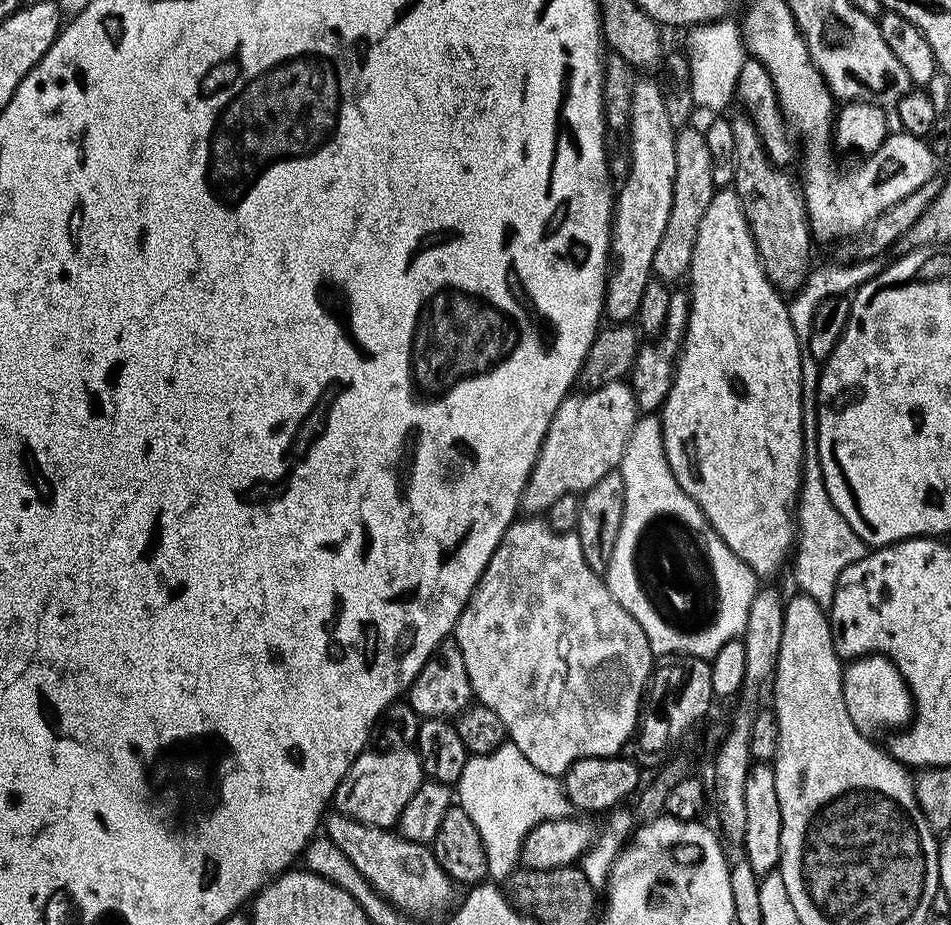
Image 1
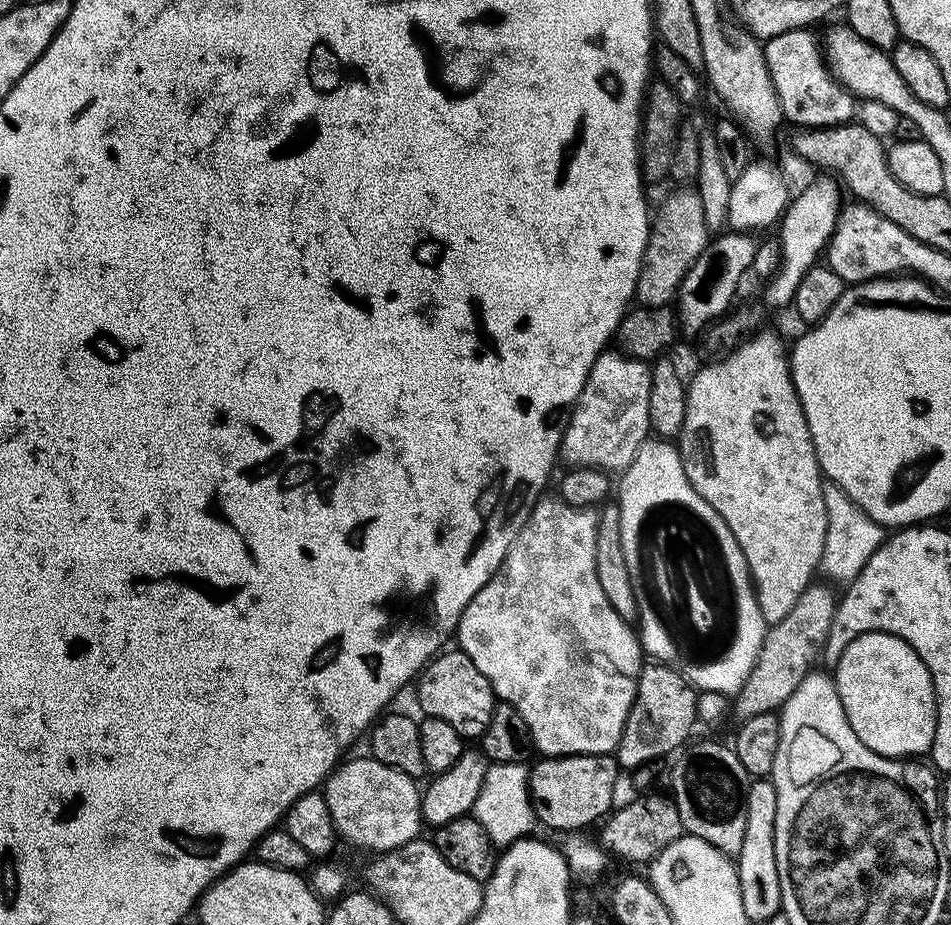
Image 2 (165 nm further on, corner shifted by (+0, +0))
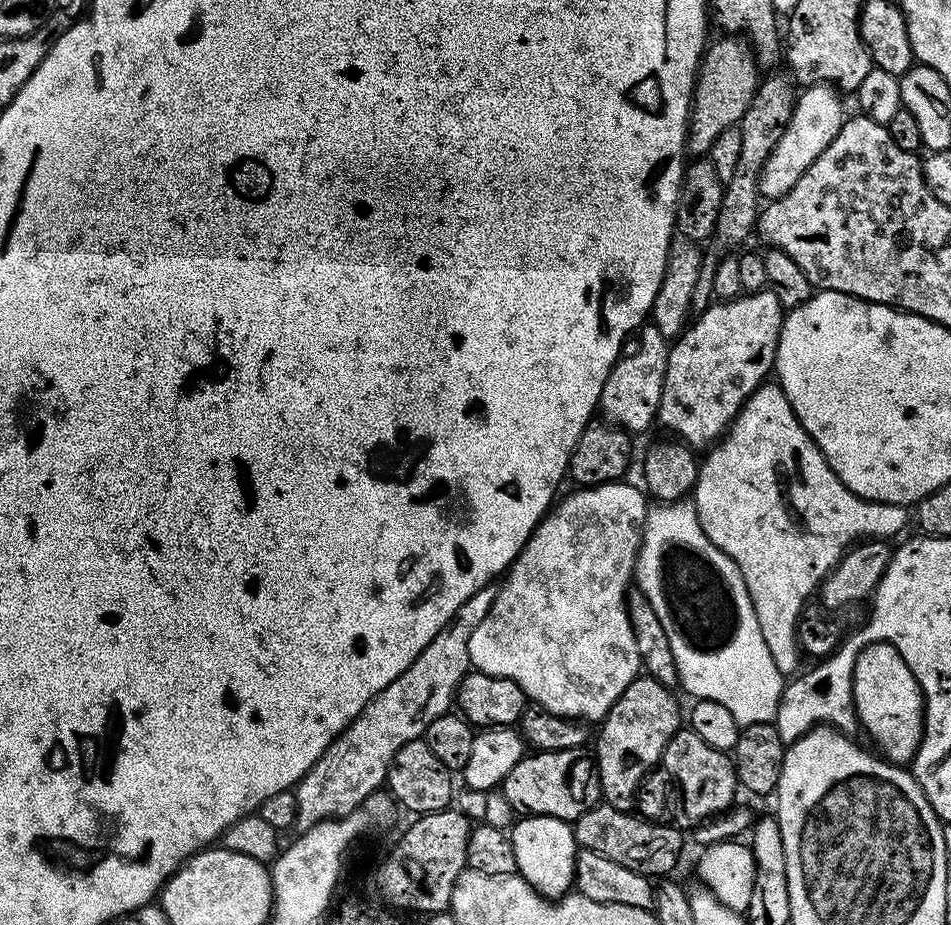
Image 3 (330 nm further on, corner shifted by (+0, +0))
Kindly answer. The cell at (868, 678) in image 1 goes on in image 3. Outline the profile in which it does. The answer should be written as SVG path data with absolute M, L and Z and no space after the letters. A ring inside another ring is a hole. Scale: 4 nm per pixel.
M880 641L864 647L855 660L850 698L857 721L880 744L881 753L901 766L911 763L924 736L924 695L898 650Z

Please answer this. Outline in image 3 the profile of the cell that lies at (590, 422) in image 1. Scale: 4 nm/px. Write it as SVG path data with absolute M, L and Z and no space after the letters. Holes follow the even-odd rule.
M651 322L645 323L639 329L639 336L640 348L634 349L632 353L629 351L621 355L616 365L610 370L606 378L606 386L602 386L598 405L599 411L611 423L617 424L629 434L646 431L657 419L670 347L669 341Z

